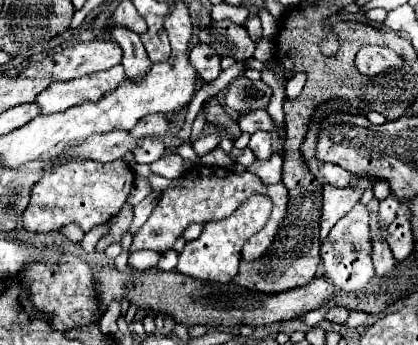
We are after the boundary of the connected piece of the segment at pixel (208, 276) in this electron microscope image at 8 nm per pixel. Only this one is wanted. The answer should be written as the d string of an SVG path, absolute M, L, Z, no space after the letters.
M253 194L249 200L245 200L231 216L223 220L213 220L203 226L203 232L197 240L191 240L185 244L185 248L179 252L177 272L185 276L197 276L201 280L217 280L221 284L229 284L231 278L237 274L239 260L241 260L241 248L243 244L257 234L257 230L263 228L263 222L269 220L273 206L271 198L265 194Z

